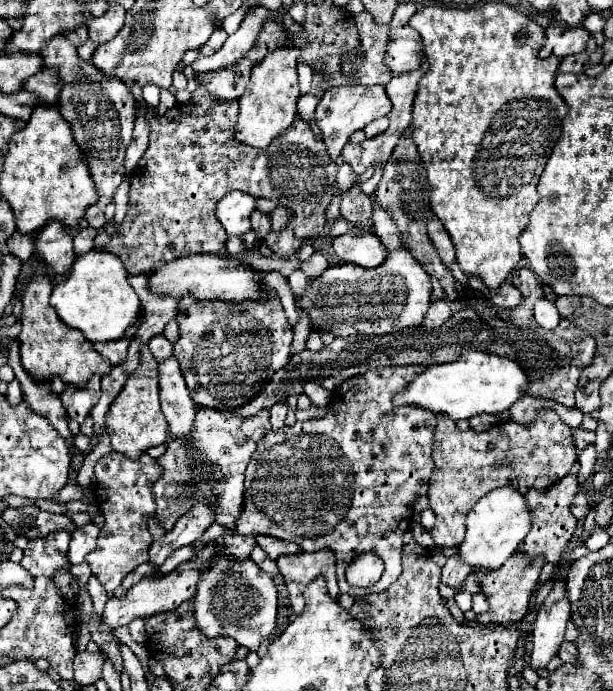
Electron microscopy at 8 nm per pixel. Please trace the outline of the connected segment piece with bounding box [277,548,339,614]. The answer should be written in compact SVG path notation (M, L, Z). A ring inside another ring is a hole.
M331 550L317 552L297 552L295 556L281 556L277 560L279 572L285 578L289 590L289 602L295 614L303 612L303 590L319 574L327 578L327 588L333 598L339 596L337 578L335 578L335 556Z

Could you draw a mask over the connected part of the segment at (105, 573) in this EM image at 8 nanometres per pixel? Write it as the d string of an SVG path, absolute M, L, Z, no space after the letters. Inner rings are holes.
M109 452L95 464L95 494L105 516L105 526L99 534L95 552L87 556L87 562L107 592L113 592L131 570L147 562L151 536L145 528L145 520L155 514L153 484L161 474L161 464L157 464L147 452L143 452L139 460L129 460L119 452Z

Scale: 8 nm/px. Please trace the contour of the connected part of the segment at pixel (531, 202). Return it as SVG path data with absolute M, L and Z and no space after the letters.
M489 2L483 8L445 8L445 6L425 6L421 8L411 20L409 26L415 28L421 34L421 44L423 44L423 54L429 62L429 70L427 74L421 78L419 88L417 88L417 96L415 96L415 104L413 104L413 142L419 150L419 156L425 164L425 170L429 172L429 184L431 184L431 208L435 212L435 216L443 222L445 230L449 232L455 250L457 250L457 262L461 266L461 270L469 276L479 276L483 280L483 284L487 284L487 288L491 288L491 292L499 292L499 284L503 284L521 264L523 254L521 254L521 246L519 246L519 236L523 232L523 228L527 228L527 220L529 220L529 212L533 210L533 206L539 202L537 196L537 182L541 178L541 172L549 160L549 152L553 150L555 142L561 136L561 120L567 114L567 104L565 100L559 96L557 88L555 88L555 74L559 68L559 58L557 56L549 56L549 58L539 58L539 50L545 42L545 30L535 24L531 18L527 18L525 14L521 14L517 8L503 4L503 2Z

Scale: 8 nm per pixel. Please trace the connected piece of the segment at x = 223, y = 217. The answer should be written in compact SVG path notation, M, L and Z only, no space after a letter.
M231 192L217 204L217 220L223 224L229 236L241 236L251 230L251 212L255 210L255 198L245 192Z

